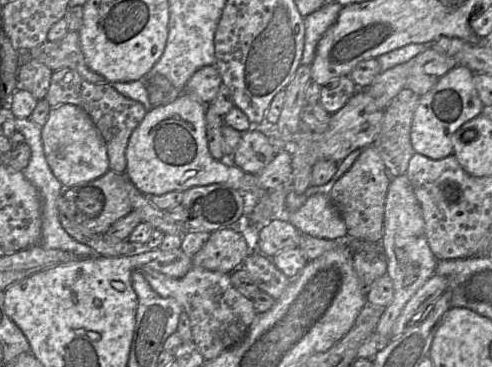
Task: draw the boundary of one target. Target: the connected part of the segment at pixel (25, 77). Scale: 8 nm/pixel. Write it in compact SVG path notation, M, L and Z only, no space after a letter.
M38 60L23 62L17 72L18 89L30 92L37 100L45 99L53 71Z

